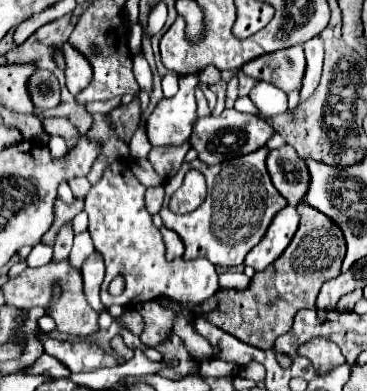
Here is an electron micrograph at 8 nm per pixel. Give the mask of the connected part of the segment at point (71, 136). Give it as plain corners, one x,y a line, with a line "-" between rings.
49,117
49,119
45,121
45,131
47,131
49,135
59,135
59,137
63,137
63,139
67,141
68,150
73,148
79,137
77,127
73,127
67,119
57,119
57,117

